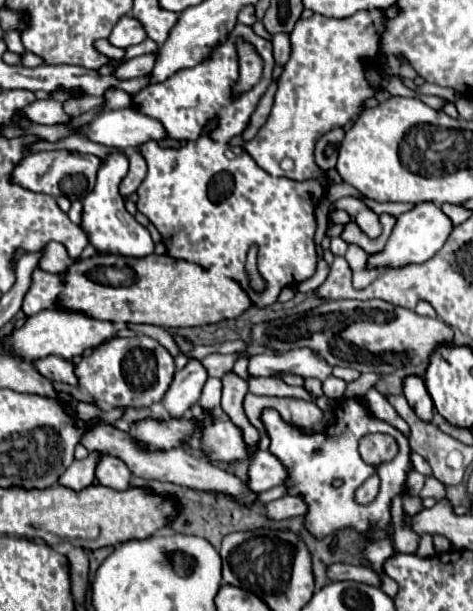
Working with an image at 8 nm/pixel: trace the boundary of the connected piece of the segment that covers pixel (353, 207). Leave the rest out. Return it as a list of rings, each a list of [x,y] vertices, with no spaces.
[[[346,196],[346,198],[340,198],[340,200],[334,202],[334,208],[342,208],[342,210],[346,210],[350,216],[356,216],[362,206],[364,206],[362,200],[352,198],[352,196]]]

